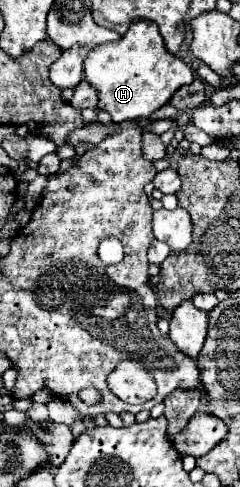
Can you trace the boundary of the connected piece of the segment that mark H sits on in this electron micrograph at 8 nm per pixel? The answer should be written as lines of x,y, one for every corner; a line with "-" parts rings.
148,20
132,22
118,42
92,48
84,60
84,76
98,94
98,110
106,110
116,124
150,118
158,108
168,104
180,86
194,80
190,66
166,50
158,26

